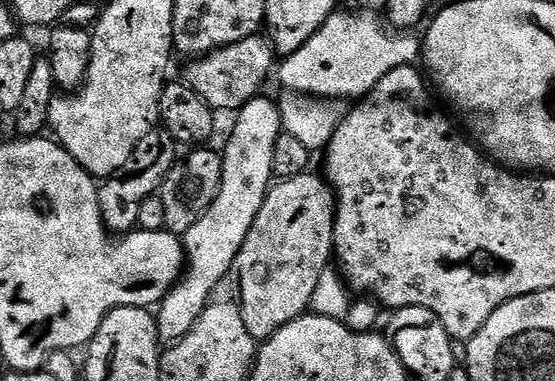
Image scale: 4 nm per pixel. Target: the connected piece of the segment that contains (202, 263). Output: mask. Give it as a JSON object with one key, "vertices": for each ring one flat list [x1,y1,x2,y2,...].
{"vertices":[[261,95,250,99,250,103,242,106,235,117,236,122,232,125,232,134,229,135,224,149,222,148,224,159,222,163,222,187,214,199,214,203,210,203,210,211,206,211,206,215,202,215,202,219,198,219,198,223,194,223,194,227,190,227,190,231,183,234,186,272,158,306,156,326,160,340,164,343,178,342,188,334,190,327,194,327,194,323,198,323,202,311,213,300,214,294,212,292,219,287,220,280,232,273,232,265,236,262,238,251,242,247,242,243,246,243,246,235,250,235,250,227,254,227,254,219,258,219,258,211,262,211,264,200,274,181,272,175,274,143,278,143,284,128,280,118,279,104,273,98,271,101,267,95]]}

